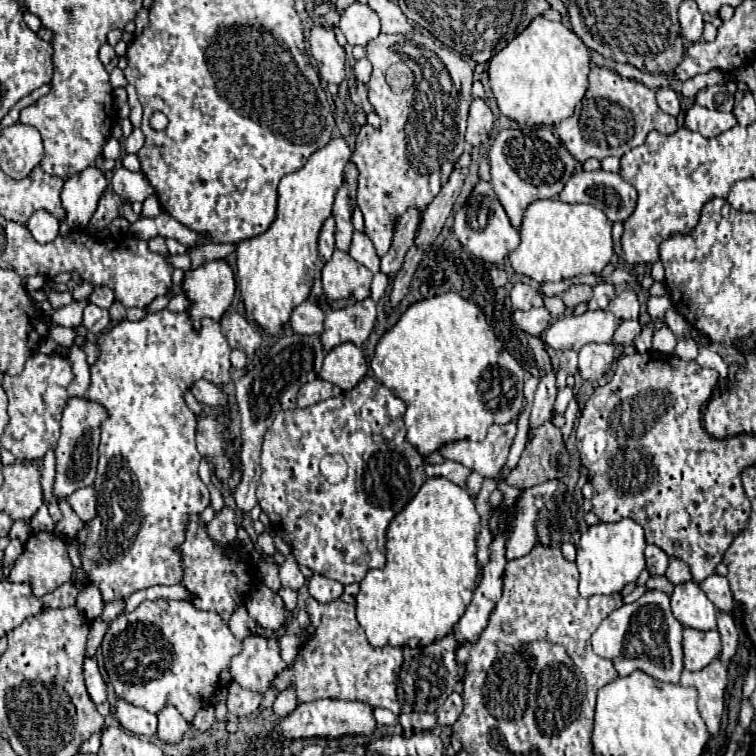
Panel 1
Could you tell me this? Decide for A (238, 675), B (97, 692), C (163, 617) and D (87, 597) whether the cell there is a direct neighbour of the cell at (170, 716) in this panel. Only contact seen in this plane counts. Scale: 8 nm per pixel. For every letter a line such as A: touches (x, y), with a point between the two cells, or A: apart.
A: apart
B: apart
C: touches (176, 710)
D: apart

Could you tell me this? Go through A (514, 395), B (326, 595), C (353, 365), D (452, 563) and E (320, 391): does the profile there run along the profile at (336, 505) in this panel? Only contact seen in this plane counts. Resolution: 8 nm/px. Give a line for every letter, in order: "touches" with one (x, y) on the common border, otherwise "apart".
A: touches (402, 417)
B: touches (329, 578)
C: touches (355, 386)
D: touches (386, 531)
E: touches (315, 403)

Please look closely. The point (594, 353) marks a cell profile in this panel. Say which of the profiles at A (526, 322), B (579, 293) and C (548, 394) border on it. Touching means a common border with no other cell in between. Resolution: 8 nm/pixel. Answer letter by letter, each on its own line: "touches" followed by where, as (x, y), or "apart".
A: apart
B: apart
C: apart

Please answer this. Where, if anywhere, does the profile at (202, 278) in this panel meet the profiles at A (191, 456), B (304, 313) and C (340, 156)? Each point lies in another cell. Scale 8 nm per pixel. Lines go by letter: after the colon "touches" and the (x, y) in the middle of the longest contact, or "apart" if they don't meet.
A: touches (200, 321)
B: apart
C: touches (235, 280)

